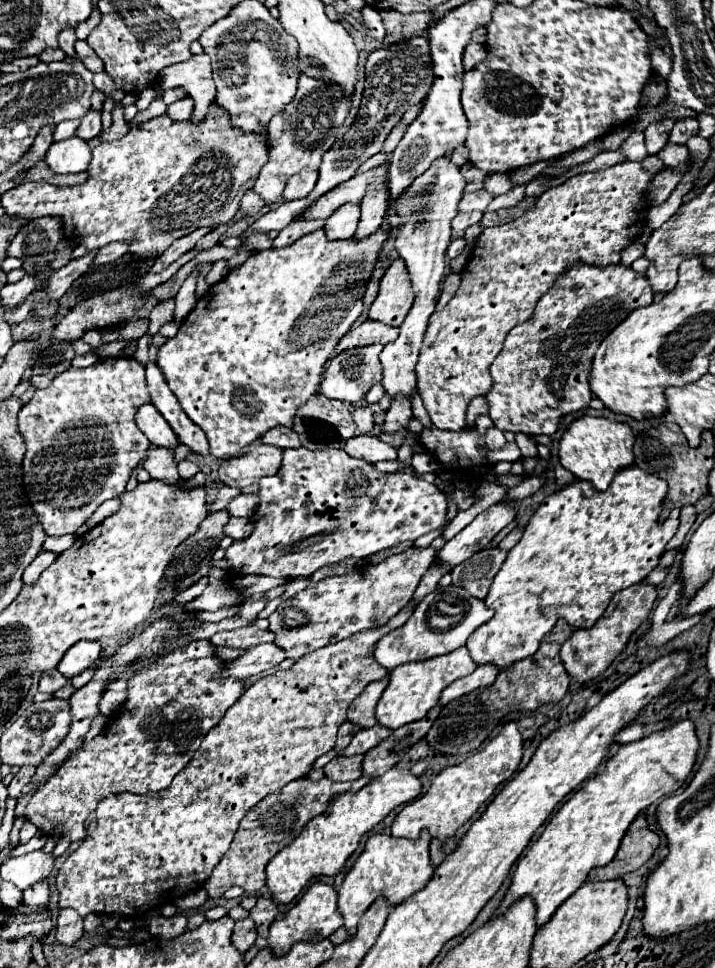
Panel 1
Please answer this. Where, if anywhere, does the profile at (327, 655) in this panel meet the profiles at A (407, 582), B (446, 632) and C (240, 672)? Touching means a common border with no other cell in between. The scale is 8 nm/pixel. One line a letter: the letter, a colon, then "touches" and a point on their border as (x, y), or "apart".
A: touches (352, 634)
B: touches (386, 634)
C: touches (266, 673)

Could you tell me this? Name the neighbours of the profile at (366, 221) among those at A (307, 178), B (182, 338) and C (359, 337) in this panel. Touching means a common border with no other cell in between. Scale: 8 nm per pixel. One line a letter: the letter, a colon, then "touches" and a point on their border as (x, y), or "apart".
A: apart
B: touches (367, 237)
C: apart

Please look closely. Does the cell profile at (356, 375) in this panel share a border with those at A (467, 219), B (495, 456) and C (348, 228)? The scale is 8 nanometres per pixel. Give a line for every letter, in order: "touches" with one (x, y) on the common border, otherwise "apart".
A: apart
B: apart
C: apart

